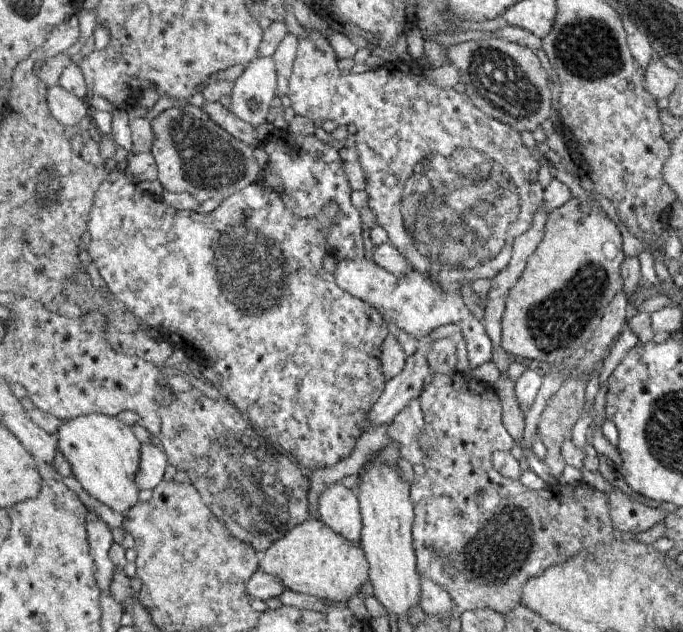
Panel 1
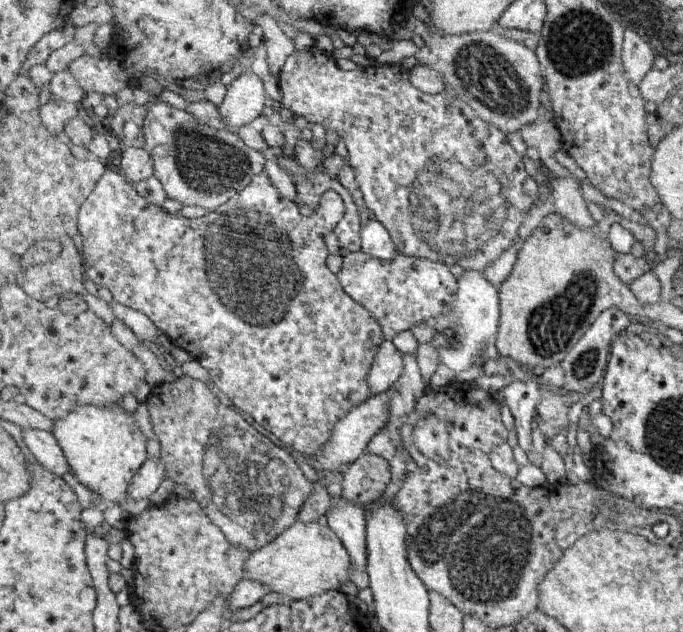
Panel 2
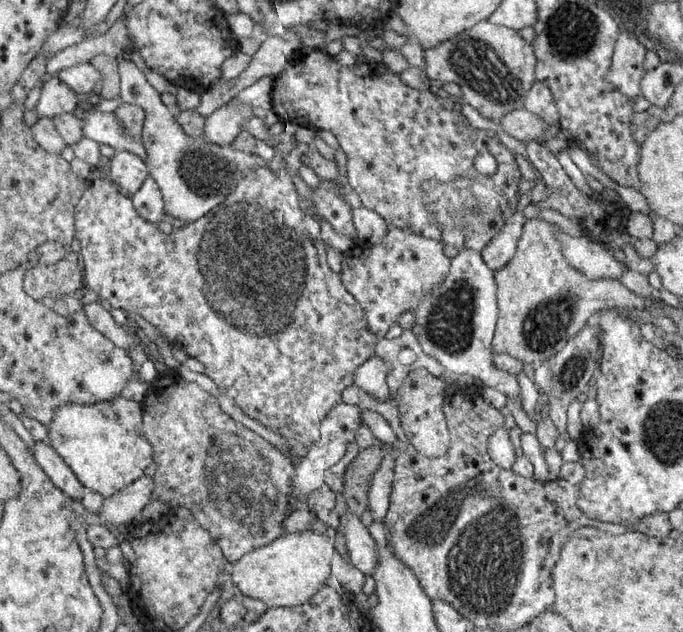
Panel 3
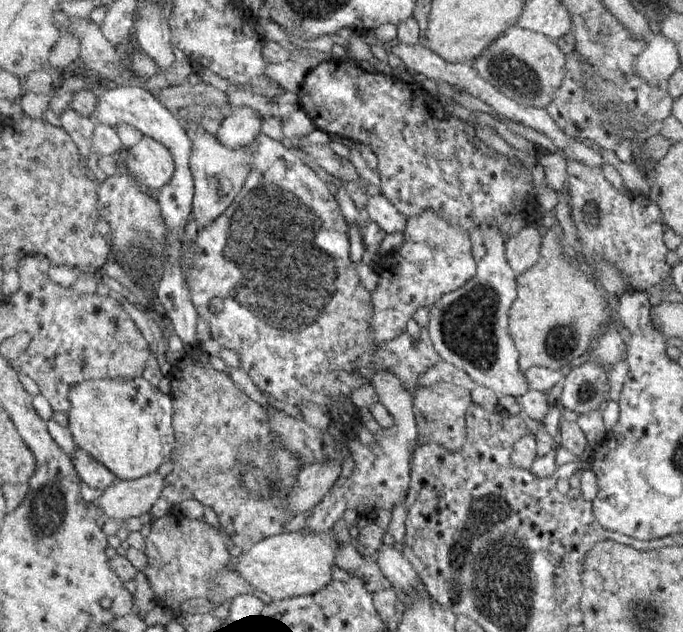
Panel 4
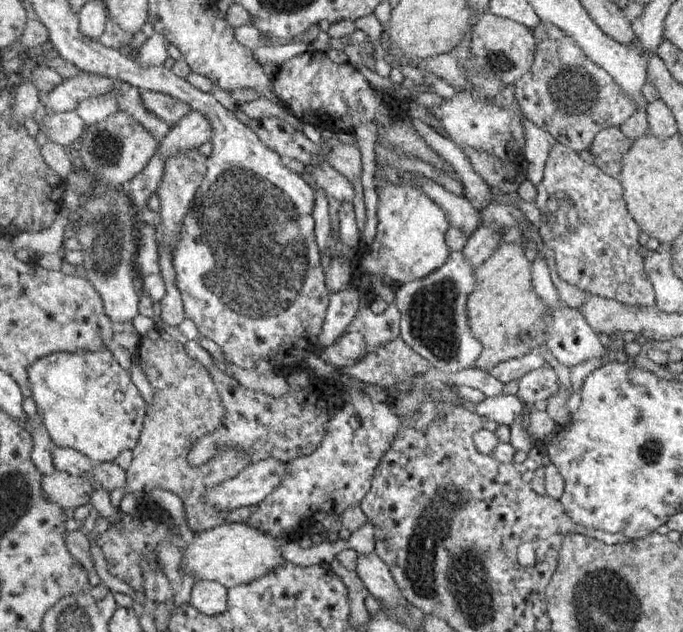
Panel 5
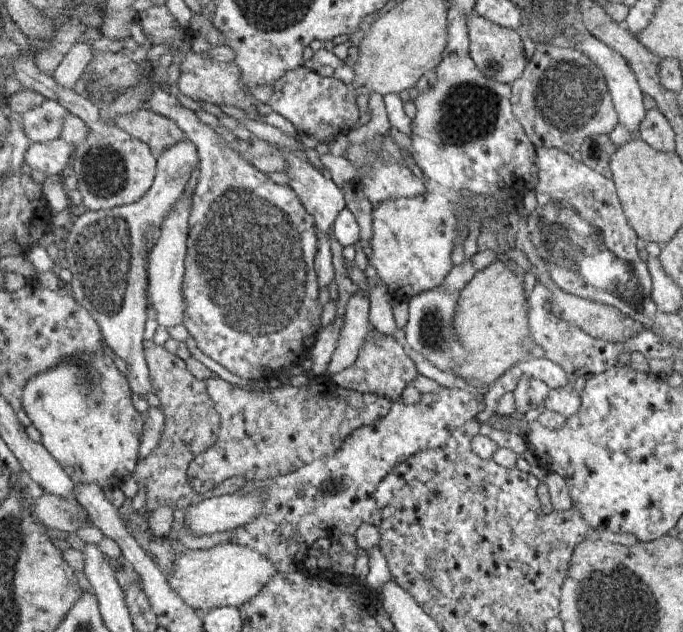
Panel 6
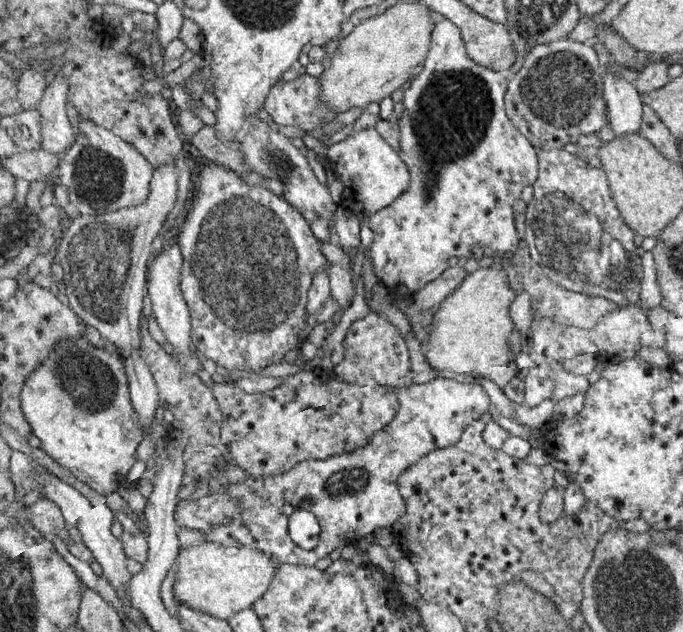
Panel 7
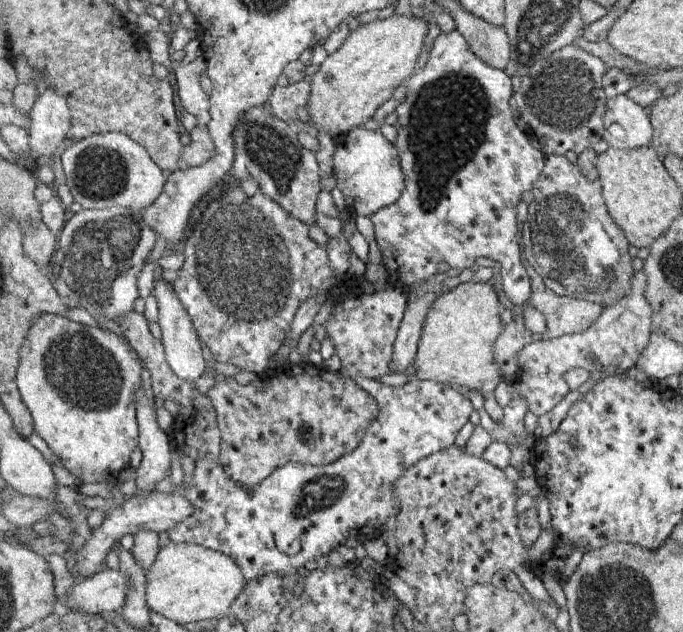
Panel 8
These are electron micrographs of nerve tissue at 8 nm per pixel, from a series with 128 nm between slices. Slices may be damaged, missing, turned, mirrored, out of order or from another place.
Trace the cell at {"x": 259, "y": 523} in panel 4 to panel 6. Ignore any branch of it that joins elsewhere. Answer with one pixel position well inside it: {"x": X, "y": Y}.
{"x": 193, "y": 424}

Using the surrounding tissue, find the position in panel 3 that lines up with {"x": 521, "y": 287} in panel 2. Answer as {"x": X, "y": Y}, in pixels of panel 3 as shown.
{"x": 520, "y": 281}

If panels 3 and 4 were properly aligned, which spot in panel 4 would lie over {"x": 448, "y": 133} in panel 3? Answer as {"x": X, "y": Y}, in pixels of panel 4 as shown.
{"x": 481, "y": 140}

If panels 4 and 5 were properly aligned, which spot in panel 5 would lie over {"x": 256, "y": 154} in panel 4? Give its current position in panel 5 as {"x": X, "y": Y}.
{"x": 228, "y": 140}

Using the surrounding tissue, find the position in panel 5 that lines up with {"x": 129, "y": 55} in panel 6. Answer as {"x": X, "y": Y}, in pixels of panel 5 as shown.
{"x": 137, "y": 32}

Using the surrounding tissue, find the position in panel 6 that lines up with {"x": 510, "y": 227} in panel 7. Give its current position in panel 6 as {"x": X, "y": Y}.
{"x": 512, "y": 232}

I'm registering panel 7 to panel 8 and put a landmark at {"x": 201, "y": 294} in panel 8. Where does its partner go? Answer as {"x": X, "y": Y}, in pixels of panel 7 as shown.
{"x": 200, "y": 298}

